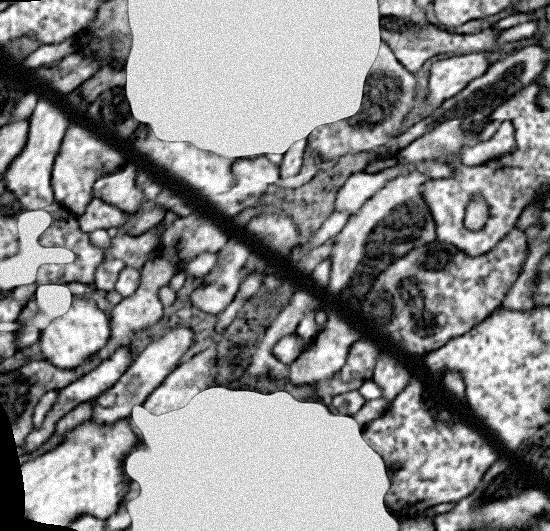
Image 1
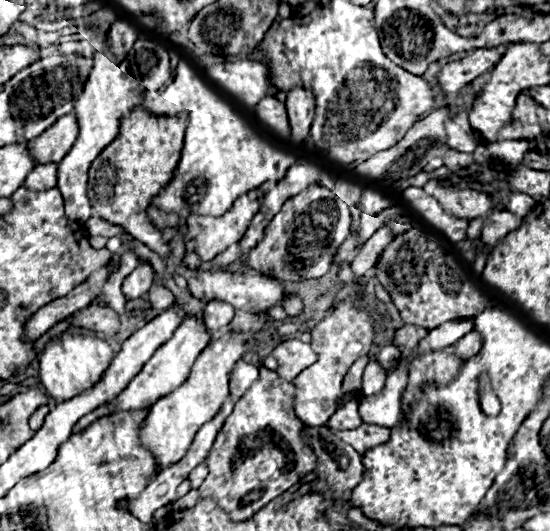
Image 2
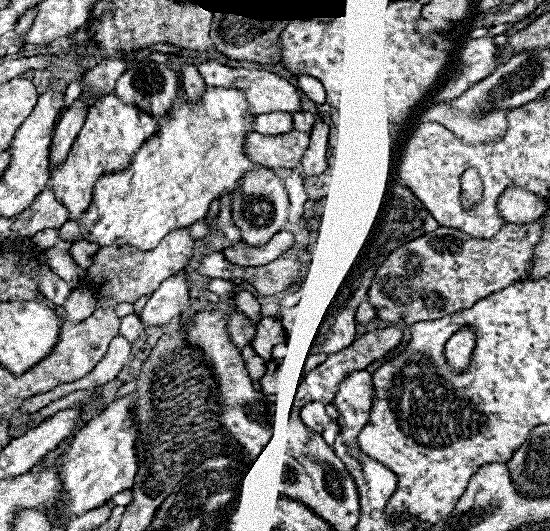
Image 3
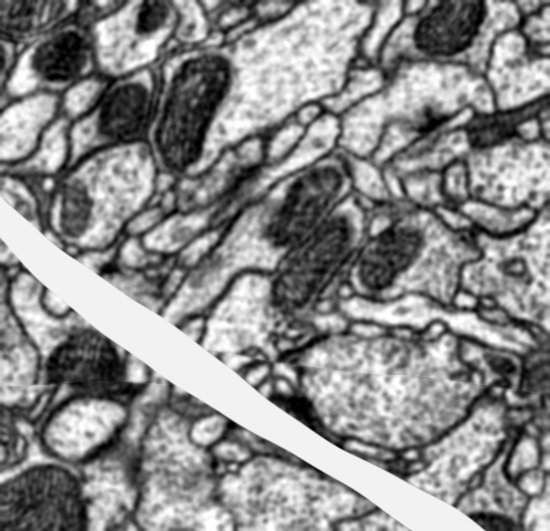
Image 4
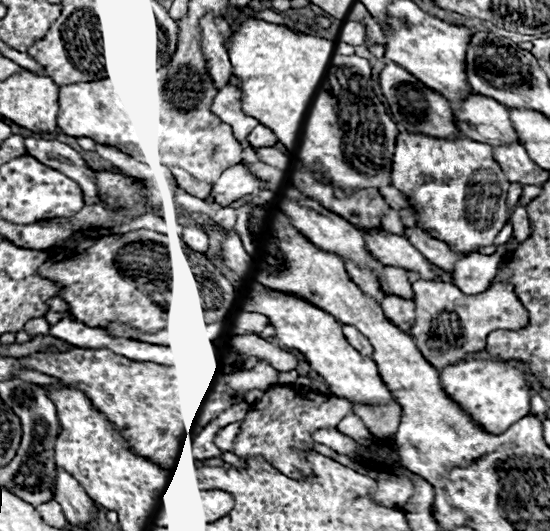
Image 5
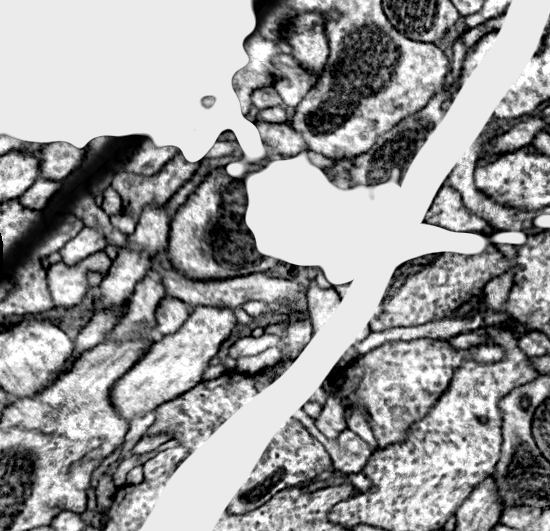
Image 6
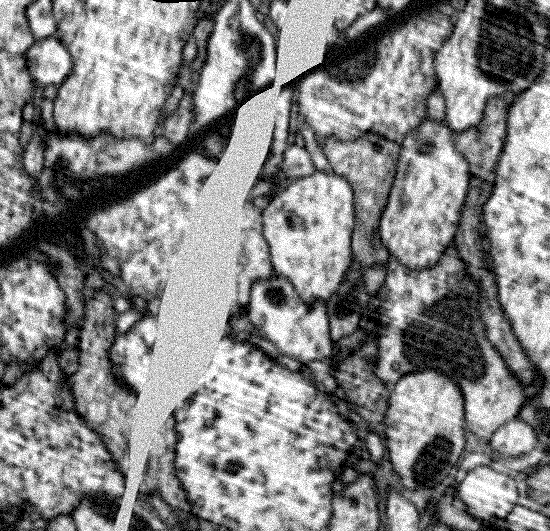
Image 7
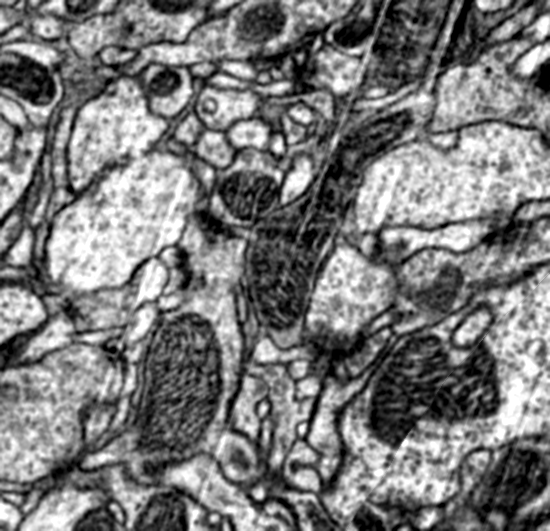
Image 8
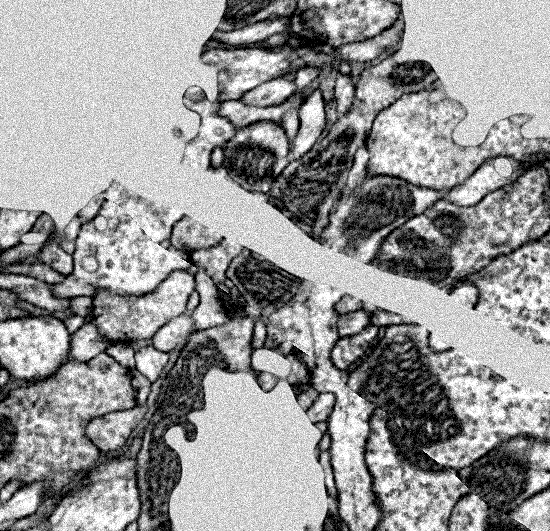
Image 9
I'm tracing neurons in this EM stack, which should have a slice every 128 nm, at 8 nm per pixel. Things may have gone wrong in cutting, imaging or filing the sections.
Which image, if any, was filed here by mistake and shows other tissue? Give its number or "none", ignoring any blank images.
7

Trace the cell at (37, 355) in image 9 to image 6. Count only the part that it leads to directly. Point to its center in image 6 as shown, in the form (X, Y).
(23, 361)

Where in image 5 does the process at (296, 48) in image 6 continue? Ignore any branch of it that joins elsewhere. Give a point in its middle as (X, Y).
(216, 33)

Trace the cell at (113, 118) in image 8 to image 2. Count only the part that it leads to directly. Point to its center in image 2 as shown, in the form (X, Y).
(140, 160)

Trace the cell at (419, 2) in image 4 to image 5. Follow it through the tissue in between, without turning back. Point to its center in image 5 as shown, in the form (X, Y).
(180, 5)

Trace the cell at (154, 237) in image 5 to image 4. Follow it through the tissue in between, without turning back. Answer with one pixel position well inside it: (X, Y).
(420, 252)

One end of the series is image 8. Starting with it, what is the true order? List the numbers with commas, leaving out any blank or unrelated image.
8, 9, 3, 1, 2, 6, 5, 4

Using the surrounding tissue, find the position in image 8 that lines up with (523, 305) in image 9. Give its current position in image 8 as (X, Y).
(541, 321)

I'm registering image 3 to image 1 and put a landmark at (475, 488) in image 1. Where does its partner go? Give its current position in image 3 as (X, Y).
(460, 506)

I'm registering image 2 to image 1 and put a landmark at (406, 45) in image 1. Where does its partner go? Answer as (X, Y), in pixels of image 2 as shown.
(399, 44)

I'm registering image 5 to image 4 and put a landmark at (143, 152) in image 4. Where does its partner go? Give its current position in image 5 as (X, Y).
(403, 153)

